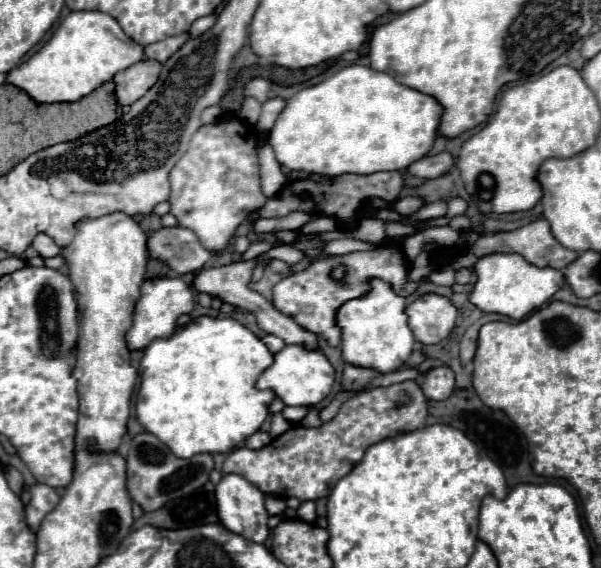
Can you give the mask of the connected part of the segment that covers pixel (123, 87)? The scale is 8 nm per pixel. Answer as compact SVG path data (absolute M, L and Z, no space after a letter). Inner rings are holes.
M146 59L140 61L120 73L114 75L114 83L116 83L116 97L120 101L122 107L134 103L136 99L140 99L156 81L158 81L158 73L160 73L162 65L158 61Z

